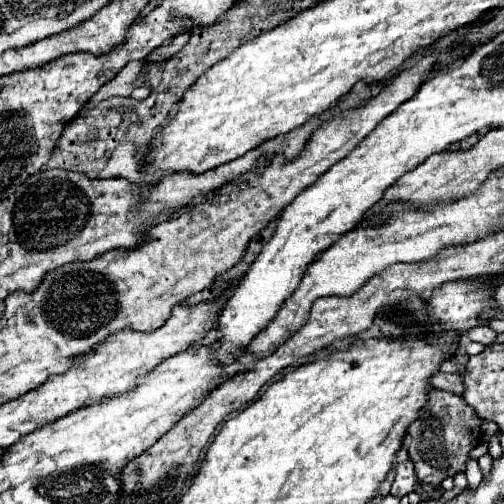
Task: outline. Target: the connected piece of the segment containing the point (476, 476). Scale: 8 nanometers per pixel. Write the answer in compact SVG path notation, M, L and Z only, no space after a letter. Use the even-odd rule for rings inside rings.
M470 459L466 463L466 477L468 477L468 485L470 487L476 487L476 483L480 483L482 479L482 471L480 471L480 465L476 459Z

